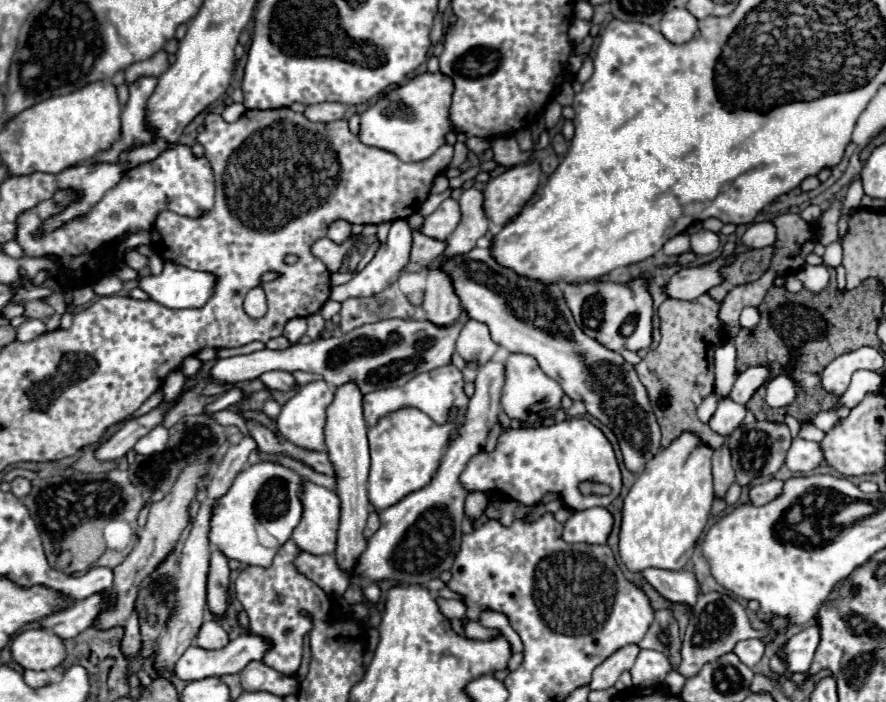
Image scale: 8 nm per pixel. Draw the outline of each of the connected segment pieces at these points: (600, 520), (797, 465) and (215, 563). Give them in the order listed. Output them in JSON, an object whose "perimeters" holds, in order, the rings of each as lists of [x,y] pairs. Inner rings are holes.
{"perimeters":[[[[588,508],[574,512],[564,522],[562,538],[568,543],[606,544],[612,524],[612,514],[606,508]]],[[[796,438],[788,450],[786,456],[786,466],[792,472],[812,472],[814,468],[818,468],[824,462],[824,452],[820,448],[818,442],[808,442],[802,438]]],[[[214,550],[210,554],[210,572],[208,572],[208,606],[218,616],[226,614],[228,586],[230,586],[228,558],[220,550]]]]}

